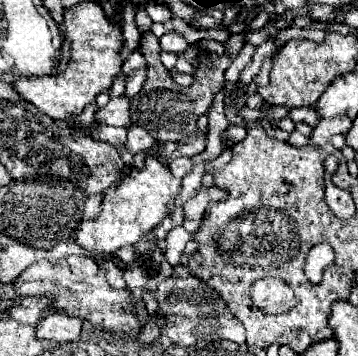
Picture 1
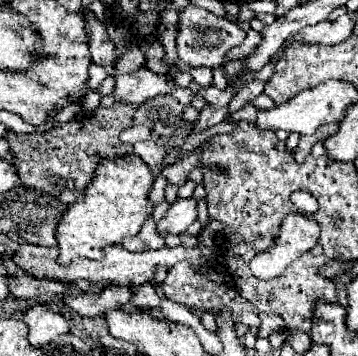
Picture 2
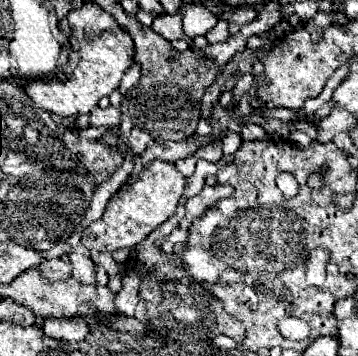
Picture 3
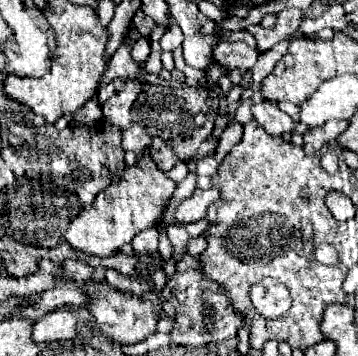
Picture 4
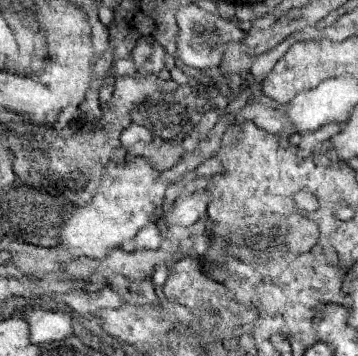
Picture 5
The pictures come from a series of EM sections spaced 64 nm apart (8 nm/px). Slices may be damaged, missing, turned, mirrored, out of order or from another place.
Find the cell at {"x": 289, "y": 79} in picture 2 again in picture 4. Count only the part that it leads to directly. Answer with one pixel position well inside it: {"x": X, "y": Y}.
{"x": 309, "y": 63}

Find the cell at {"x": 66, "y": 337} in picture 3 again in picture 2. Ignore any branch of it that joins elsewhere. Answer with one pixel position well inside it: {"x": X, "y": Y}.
{"x": 45, "y": 327}

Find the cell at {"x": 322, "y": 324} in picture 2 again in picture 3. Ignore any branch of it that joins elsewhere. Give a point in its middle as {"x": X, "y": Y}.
{"x": 356, "y": 321}

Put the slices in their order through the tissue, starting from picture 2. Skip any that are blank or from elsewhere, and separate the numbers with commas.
2, 5, 4, 1, 3

